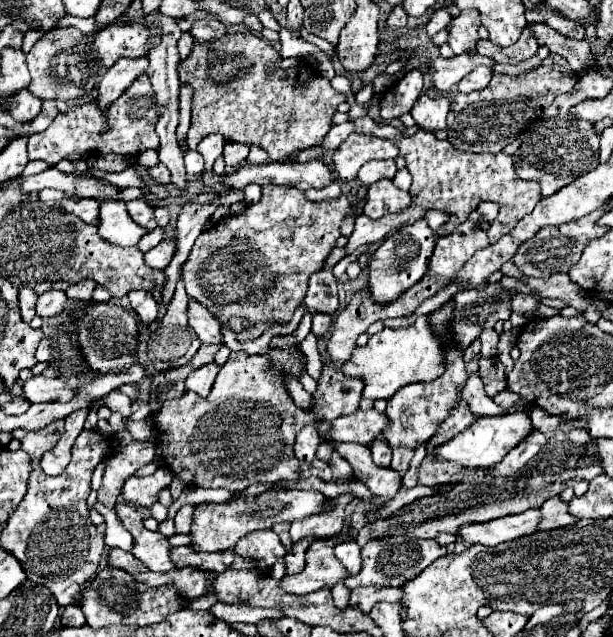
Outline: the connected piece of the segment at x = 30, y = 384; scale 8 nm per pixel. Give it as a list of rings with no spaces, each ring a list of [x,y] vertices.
[[[41,374],[23,382],[23,396],[31,402],[49,402],[49,400],[71,400],[71,390],[61,378],[45,378]]]

